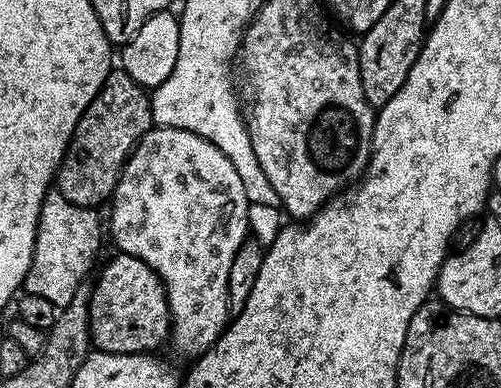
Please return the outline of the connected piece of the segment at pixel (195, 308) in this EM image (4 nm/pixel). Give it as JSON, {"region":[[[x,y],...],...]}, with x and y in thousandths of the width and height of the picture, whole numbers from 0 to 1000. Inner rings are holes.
{"region":[[[301,330],[271,369],[261,389],[261,402],[246,423],[246,438],[238,443],[238,469],[230,474],[230,495],[218,510],[218,531],[222,528],[222,611],[230,619],[232,631],[228,639],[236,649],[255,652],[273,668],[281,668],[321,719],[325,747],[333,753],[333,778],[341,804],[337,889],[343,889],[365,920],[397,923],[445,861],[447,848],[457,835],[457,799],[453,791],[457,688],[465,680],[465,657],[473,647],[473,637],[481,637],[481,626],[495,619],[497,611],[493,585],[495,526],[489,482],[481,482],[481,459],[473,454],[473,438],[467,436],[465,420],[457,420],[457,410],[449,410],[449,399],[441,399],[441,389],[433,379],[425,379],[425,369],[417,369],[367,332]]]}

